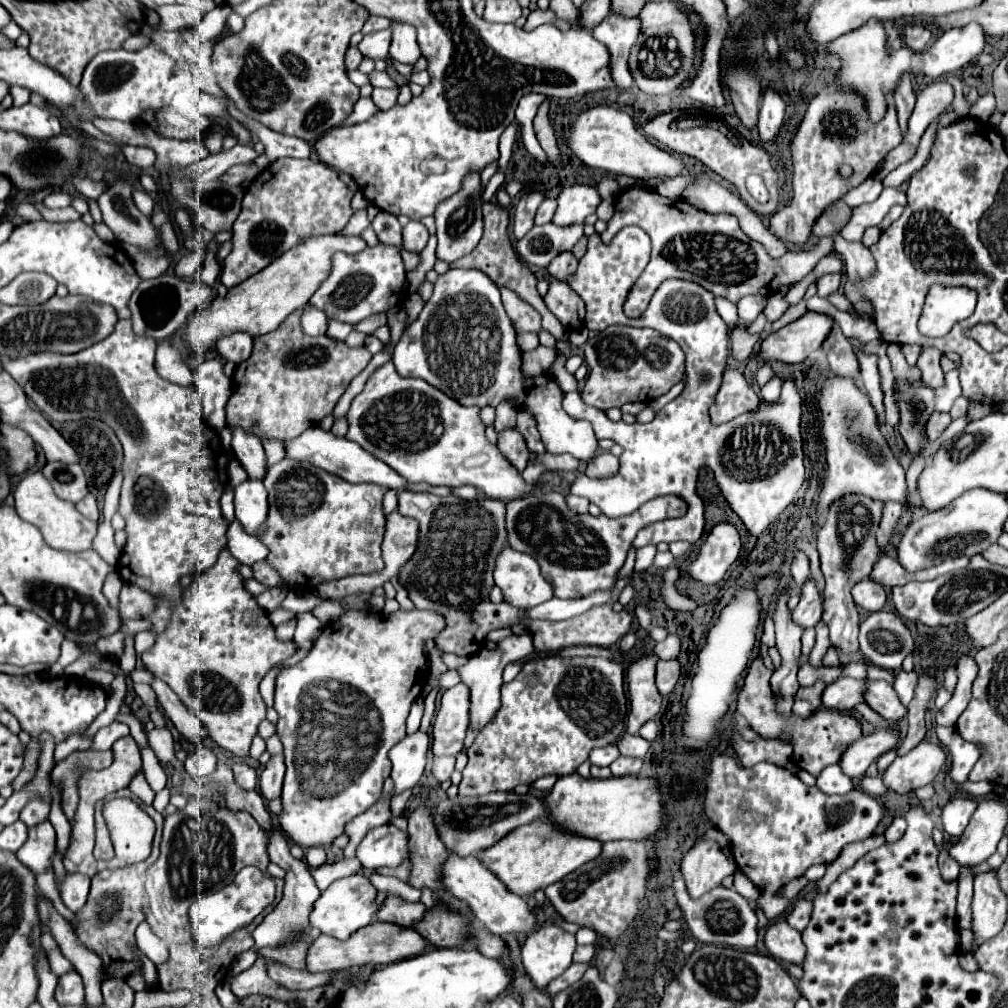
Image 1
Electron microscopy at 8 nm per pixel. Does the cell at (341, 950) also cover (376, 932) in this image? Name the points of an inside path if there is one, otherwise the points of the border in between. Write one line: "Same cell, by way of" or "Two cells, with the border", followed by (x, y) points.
Same cell, by way of (359, 942)

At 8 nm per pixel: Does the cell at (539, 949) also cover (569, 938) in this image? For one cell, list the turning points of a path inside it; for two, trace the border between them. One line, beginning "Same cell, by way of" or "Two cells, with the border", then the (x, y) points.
Same cell, by way of (552, 958)

